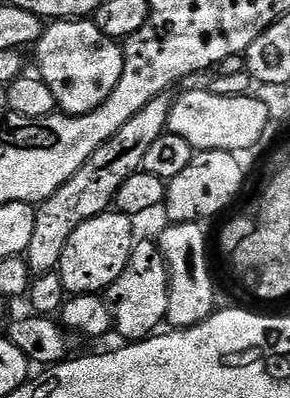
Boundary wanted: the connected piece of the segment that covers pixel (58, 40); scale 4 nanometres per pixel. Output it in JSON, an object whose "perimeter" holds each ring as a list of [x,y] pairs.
{"perimeter":[[[91,19],[52,20],[44,28],[41,39],[33,46],[33,52],[35,52],[35,61],[39,64],[37,76],[49,87],[49,91],[53,91],[58,112],[69,117],[80,117],[101,107],[101,103],[109,99],[113,87],[117,87],[121,79],[123,50],[120,42],[103,34]]]}

